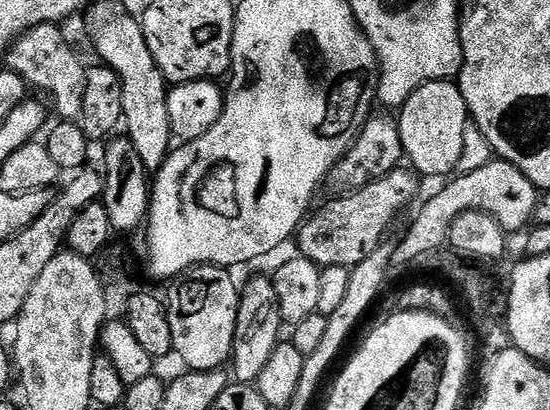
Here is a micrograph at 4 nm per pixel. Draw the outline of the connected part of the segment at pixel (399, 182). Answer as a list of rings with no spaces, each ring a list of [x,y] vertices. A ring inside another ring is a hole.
[[[399,166],[387,177],[375,181],[350,195],[333,197],[326,207],[318,206],[301,224],[295,244],[300,258],[310,259],[318,267],[358,267],[377,247],[382,246],[389,226],[397,219],[397,214],[417,195],[418,176],[412,170]]]

